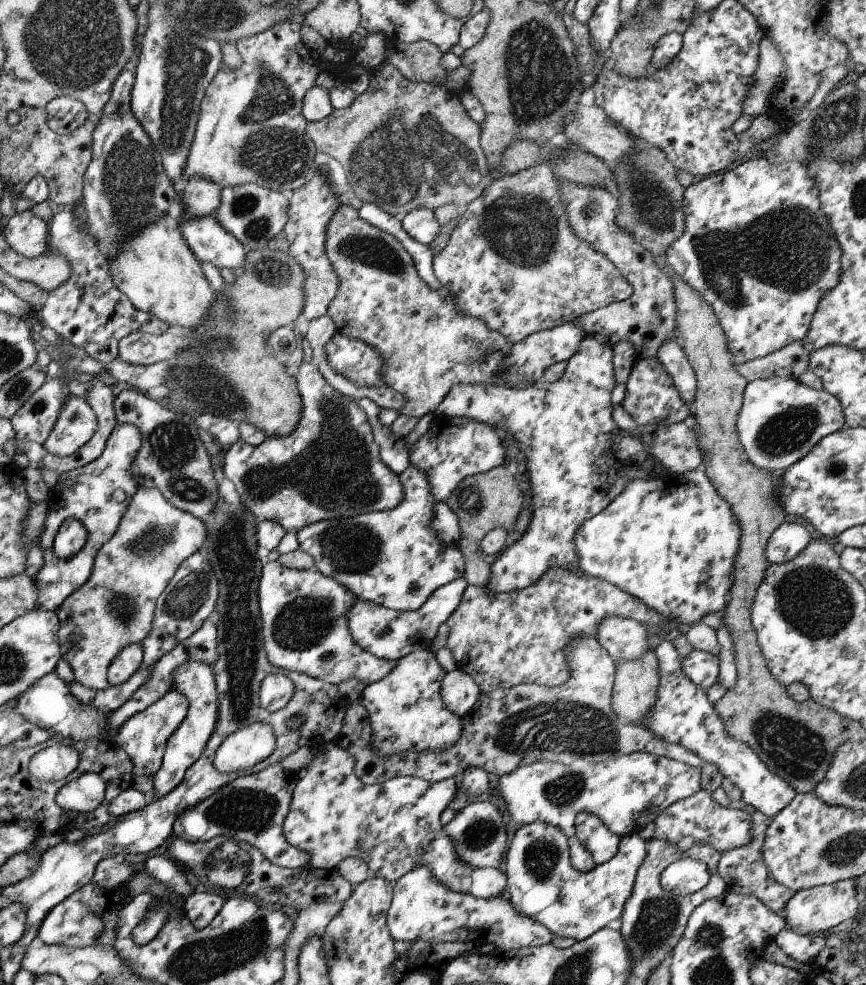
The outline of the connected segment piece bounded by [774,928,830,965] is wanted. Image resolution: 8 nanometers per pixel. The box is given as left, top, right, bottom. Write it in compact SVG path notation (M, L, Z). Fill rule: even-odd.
M784 928L774 938L774 942L788 958L792 958L800 964L808 963L810 965L812 960L816 958L816 954L830 945L826 944L826 939L822 937L813 937L811 934L800 936L789 928Z

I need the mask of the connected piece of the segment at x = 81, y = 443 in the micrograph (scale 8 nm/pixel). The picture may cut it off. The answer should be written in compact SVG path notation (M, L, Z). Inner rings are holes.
M71 396L55 424L51 437L44 443L44 449L53 456L66 458L75 455L95 436L99 429L95 410L85 398Z

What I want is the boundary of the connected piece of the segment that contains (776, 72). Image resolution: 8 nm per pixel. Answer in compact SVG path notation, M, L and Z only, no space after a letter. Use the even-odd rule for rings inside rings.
M763 36L759 50L758 70L752 72L754 80L748 86L746 98L742 102L742 114L748 114L748 116L754 116L755 118L764 115L764 112L766 112L768 96L770 96L772 88L776 86L776 82L780 80L780 70L782 70L782 64L784 64L784 58L782 58L780 50L770 36Z

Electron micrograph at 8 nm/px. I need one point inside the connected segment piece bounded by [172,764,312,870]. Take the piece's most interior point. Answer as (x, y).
(254, 808)

